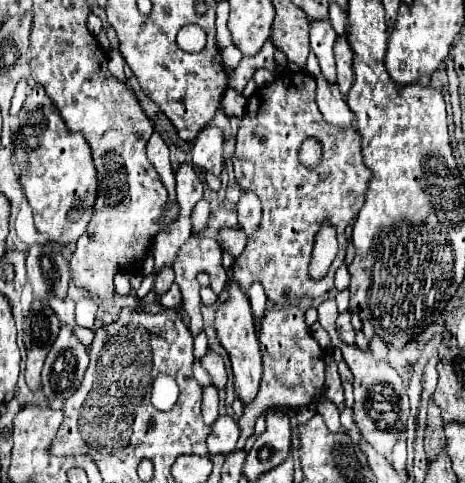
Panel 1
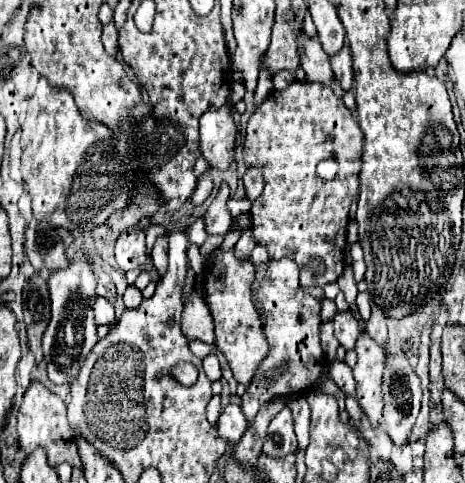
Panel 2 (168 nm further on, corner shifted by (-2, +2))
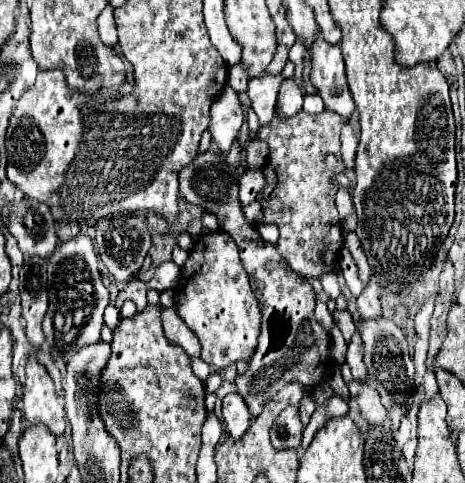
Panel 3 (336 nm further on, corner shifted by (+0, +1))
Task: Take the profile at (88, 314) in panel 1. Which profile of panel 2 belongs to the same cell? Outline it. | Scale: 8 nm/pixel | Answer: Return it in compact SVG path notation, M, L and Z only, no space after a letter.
M101 296L95 298L93 310L95 310L95 320L97 320L97 324L109 324L109 322L113 322L113 318L115 318L113 306L111 306L105 298L101 298Z

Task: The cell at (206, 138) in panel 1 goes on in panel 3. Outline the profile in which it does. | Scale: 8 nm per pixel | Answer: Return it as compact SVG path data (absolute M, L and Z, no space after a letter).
M225 85L225 89L211 105L211 119L209 119L209 133L211 133L213 145L223 155L229 155L229 149L243 125L243 117L245 115L239 105L237 93L229 85Z

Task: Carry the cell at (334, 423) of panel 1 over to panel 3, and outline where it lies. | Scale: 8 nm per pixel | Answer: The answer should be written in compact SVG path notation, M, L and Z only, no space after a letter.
M339 395L331 397L323 407L319 407L319 409L313 413L311 423L307 425L307 429L305 429L305 433L303 433L303 443L299 445L297 453L303 455L303 453L307 451L307 447L311 445L317 429L321 429L327 419L331 419L331 417L343 417L343 415L347 415L347 411L349 411L349 405L347 405Z

